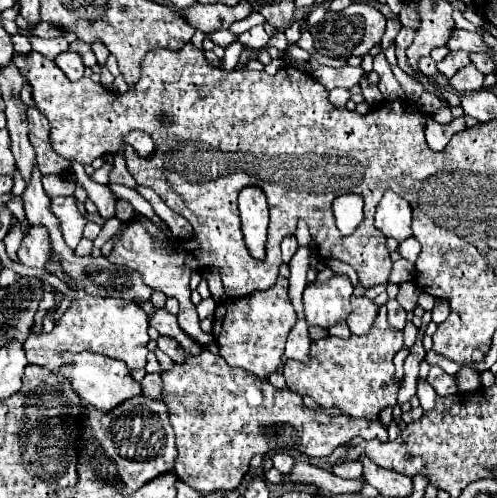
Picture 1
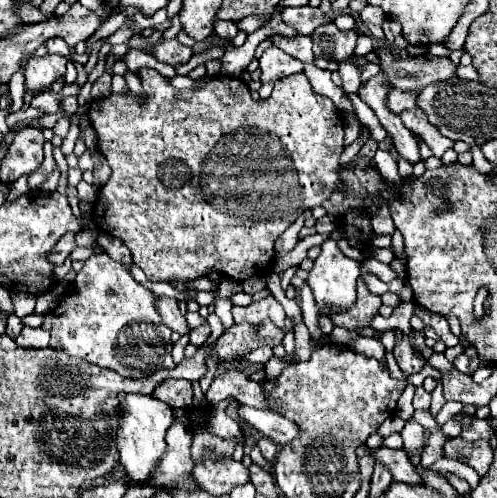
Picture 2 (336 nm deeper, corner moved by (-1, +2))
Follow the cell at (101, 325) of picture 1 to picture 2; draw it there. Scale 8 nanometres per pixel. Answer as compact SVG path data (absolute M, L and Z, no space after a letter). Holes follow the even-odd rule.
M102 252L102 254L88 258L74 280L78 280L78 288L70 284L66 294L60 298L58 306L52 312L44 314L42 328L50 330L52 334L50 346L54 350L62 350L90 364L110 368L124 378L148 378L156 370L174 368L174 360L170 354L172 352L172 342L170 342L172 330L162 324L154 308L154 294L148 288L144 288L140 282L136 282L124 264L112 260L106 252Z

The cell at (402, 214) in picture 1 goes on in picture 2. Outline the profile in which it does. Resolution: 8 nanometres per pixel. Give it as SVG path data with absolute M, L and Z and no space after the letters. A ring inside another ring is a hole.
M380 206L380 212L372 218L372 228L374 228L376 234L388 234L388 236L392 236L396 232L394 220L392 220L392 216L390 216L390 212L388 212L386 206Z

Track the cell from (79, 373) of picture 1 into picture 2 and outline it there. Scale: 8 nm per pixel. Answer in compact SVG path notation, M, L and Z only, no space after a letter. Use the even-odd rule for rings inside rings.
M120 394L116 444L120 450L120 464L126 468L132 482L144 482L152 472L156 460L160 460L160 456L164 454L166 448L164 436L172 420L174 420L172 408L162 400L144 394Z

